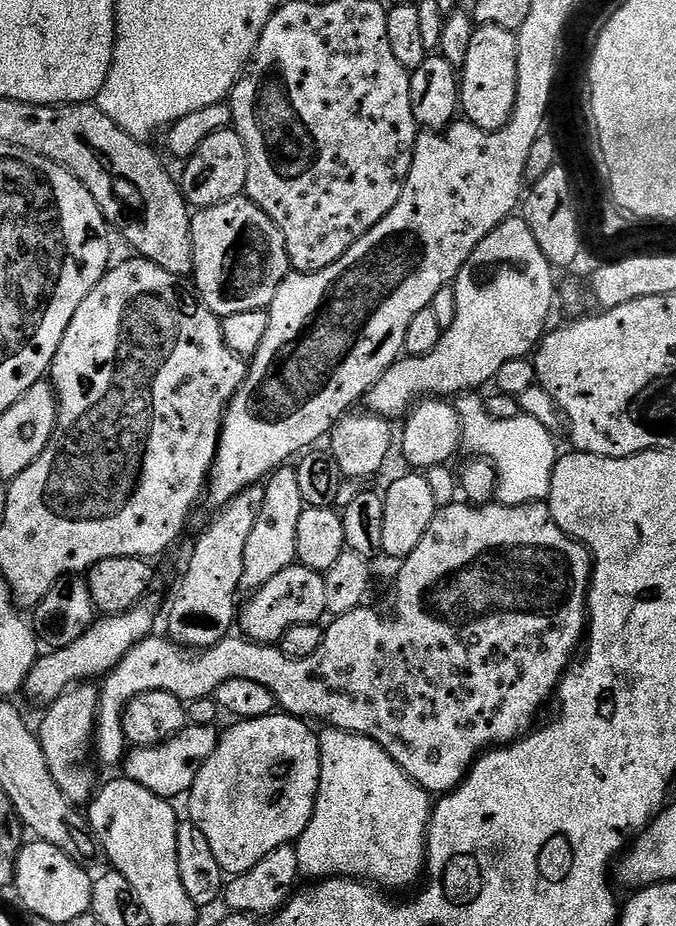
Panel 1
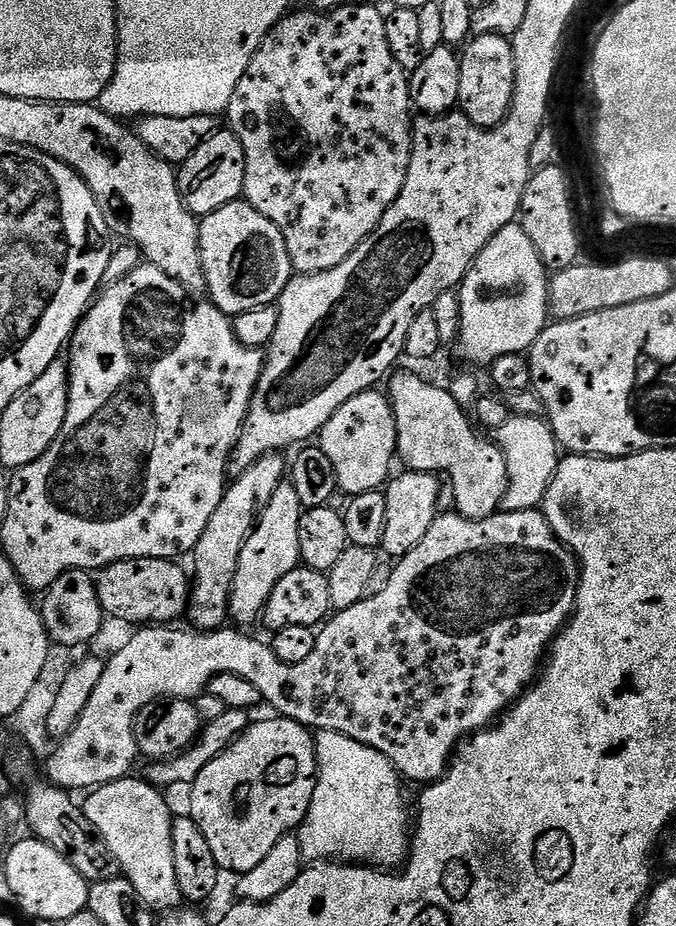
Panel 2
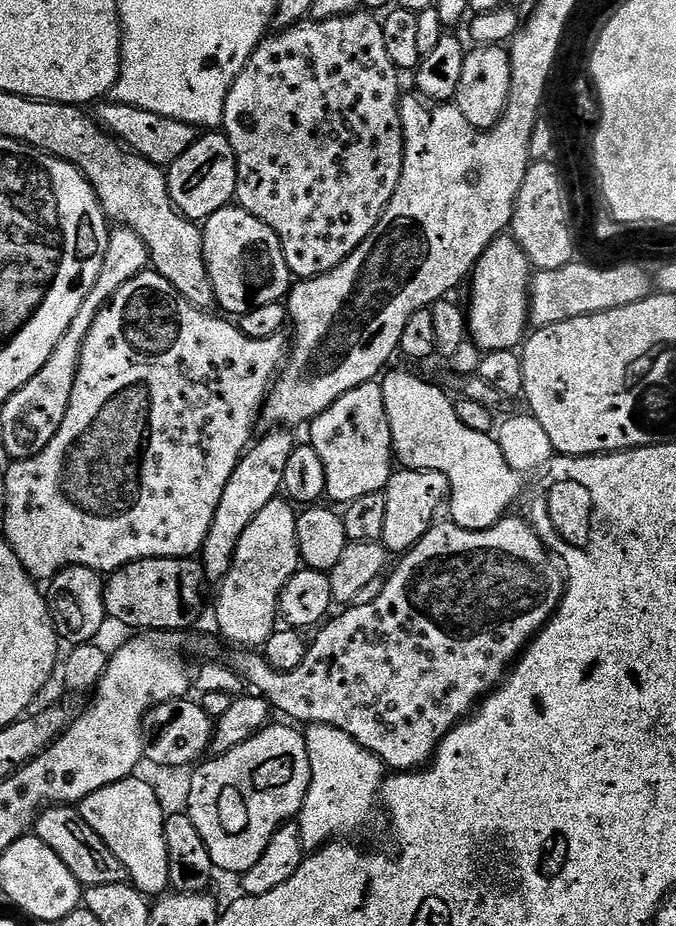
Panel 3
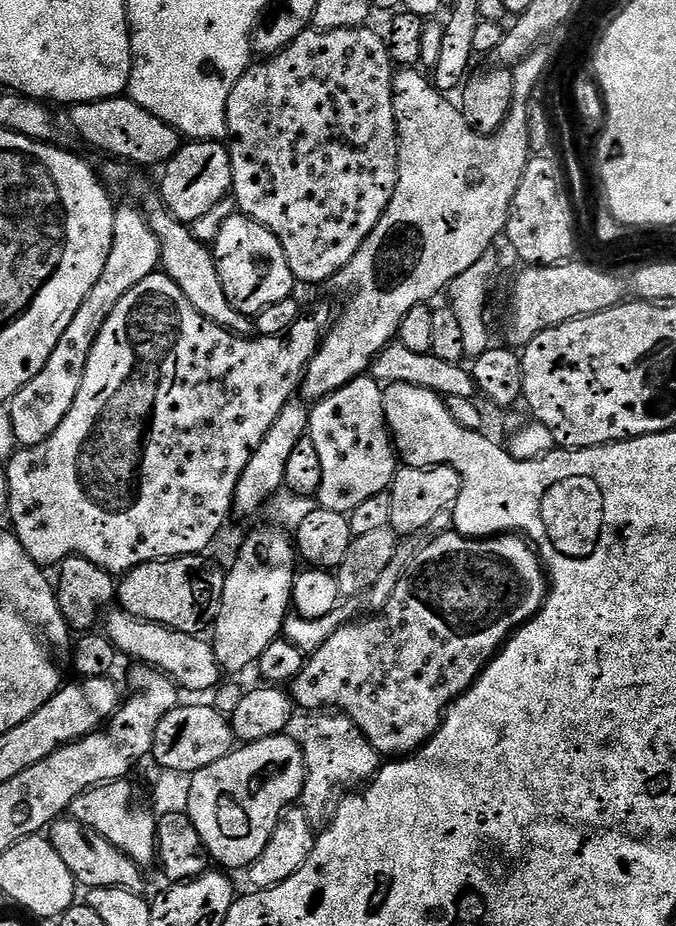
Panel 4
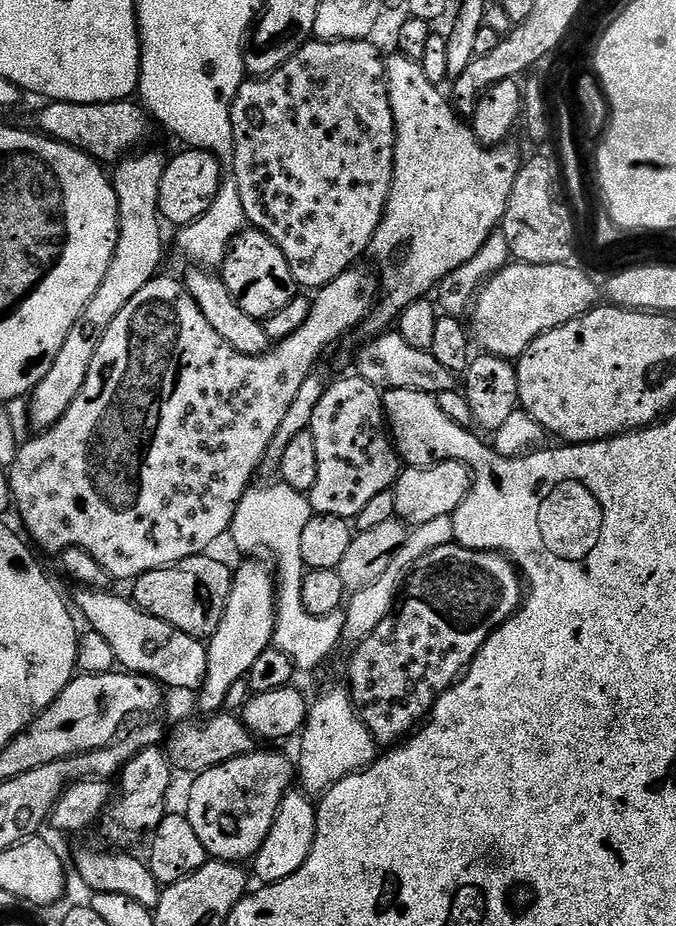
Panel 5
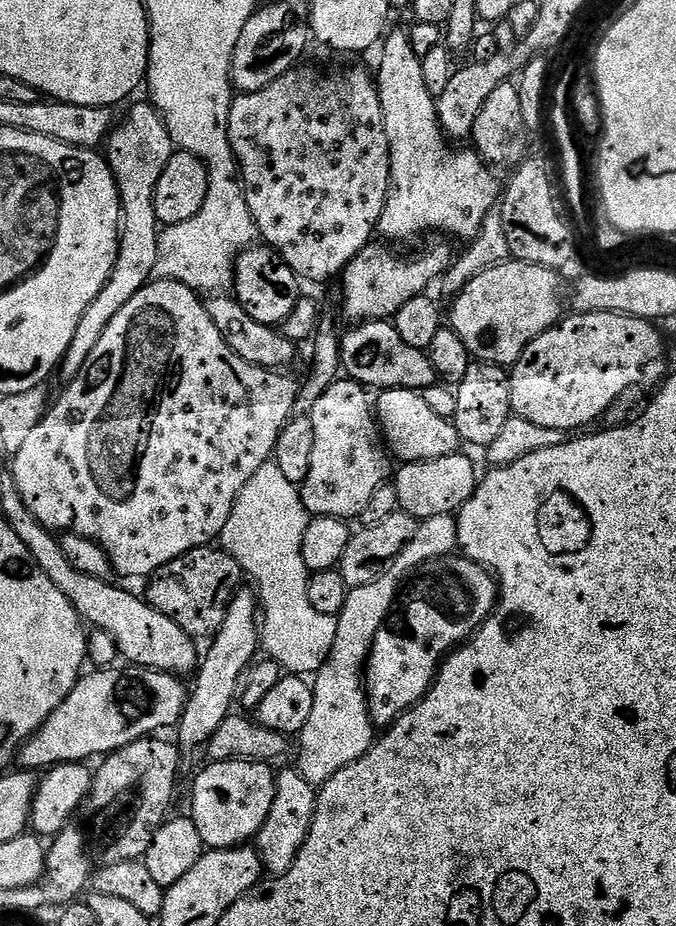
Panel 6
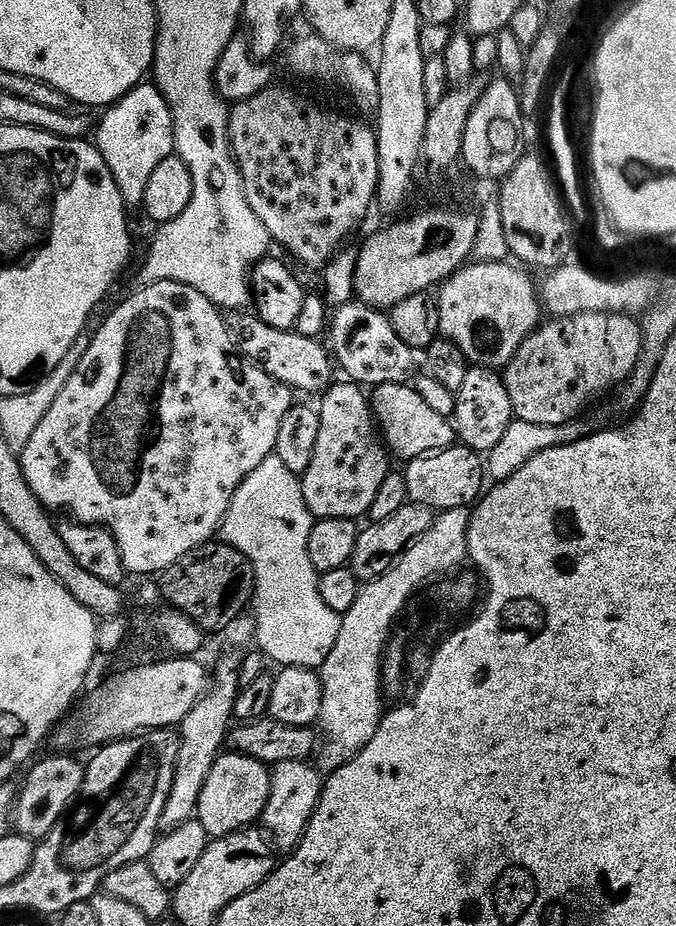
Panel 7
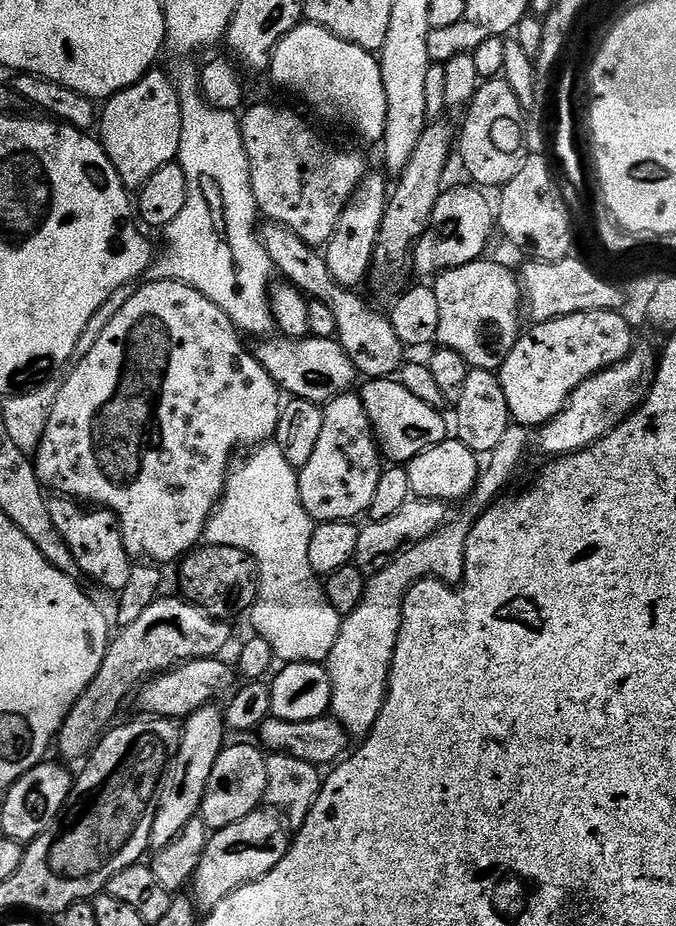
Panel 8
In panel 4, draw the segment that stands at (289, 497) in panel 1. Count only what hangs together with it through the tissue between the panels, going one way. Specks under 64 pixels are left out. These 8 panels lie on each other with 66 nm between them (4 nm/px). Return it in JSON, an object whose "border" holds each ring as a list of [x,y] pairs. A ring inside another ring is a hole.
{"border":[[[283,527],[260,528],[252,532],[244,540],[232,569],[227,569],[222,590],[222,606],[216,615],[214,631],[210,636],[212,652],[216,656],[216,663],[225,673],[240,672],[243,668],[251,669],[260,659],[262,650],[270,646],[270,642],[281,639],[284,622],[289,619],[292,608],[292,583],[298,575],[298,553],[294,547],[294,540]]]}

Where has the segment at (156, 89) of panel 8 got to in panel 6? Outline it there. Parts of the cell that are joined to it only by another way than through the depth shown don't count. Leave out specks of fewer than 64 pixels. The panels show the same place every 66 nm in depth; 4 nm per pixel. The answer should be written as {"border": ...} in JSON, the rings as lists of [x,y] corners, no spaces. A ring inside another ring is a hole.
{"border":[[[151,103],[136,104],[125,114],[124,121],[121,124],[119,121],[108,133],[107,148],[106,159],[120,191],[120,249],[106,286],[102,286],[98,298],[94,298],[94,302],[86,306],[86,314],[82,314],[78,330],[74,330],[74,338],[62,361],[62,373],[64,372],[65,381],[68,382],[75,380],[87,368],[90,354],[94,346],[102,342],[102,334],[106,334],[106,326],[110,326],[114,314],[118,314],[118,310],[122,310],[122,306],[126,306],[126,302],[130,302],[130,298],[134,298],[138,290],[146,287],[156,274],[162,225],[156,217],[154,198],[158,178],[162,178],[162,170],[166,162],[170,162],[174,151],[168,127],[164,125],[158,109],[152,107]]]}

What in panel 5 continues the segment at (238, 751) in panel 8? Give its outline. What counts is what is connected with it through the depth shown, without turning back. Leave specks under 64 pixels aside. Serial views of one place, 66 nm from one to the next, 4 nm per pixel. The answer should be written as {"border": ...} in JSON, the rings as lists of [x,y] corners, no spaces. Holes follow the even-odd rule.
{"border":[[[257,750],[199,773],[193,780],[196,781],[188,792],[186,815],[202,846],[206,846],[209,857],[213,860],[248,862],[255,857],[262,842],[266,842],[266,834],[270,834],[270,826],[274,826],[274,814],[278,814],[282,798],[293,787],[294,764],[280,752]]]}

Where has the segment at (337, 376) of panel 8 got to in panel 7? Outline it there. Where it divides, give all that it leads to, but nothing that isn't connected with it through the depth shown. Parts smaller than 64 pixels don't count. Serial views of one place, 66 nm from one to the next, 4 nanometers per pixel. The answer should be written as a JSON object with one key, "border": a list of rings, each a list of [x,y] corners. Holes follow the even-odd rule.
{"border":[[[236,310],[227,317],[232,339],[236,342],[236,348],[241,356],[251,360],[252,363],[261,365],[266,374],[270,374],[278,382],[282,382],[287,388],[300,392],[316,392],[323,394],[332,387],[334,377],[332,377],[332,368],[334,372],[334,357],[327,347],[323,348],[320,340],[311,340],[294,330],[278,330],[266,322],[262,322],[260,317],[255,314],[249,314],[244,310]]]}

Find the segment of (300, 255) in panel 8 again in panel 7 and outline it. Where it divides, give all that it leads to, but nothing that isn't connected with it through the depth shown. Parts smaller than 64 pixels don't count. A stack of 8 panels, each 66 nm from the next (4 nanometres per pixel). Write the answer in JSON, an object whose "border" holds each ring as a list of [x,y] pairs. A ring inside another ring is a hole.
{"border":[[[349,302],[341,304],[331,313],[330,351],[335,363],[345,372],[351,383],[361,386],[378,384],[402,384],[413,379],[417,353],[398,334],[394,334],[391,319],[383,311],[367,304]],[[413,371],[413,372],[412,372]]]}

